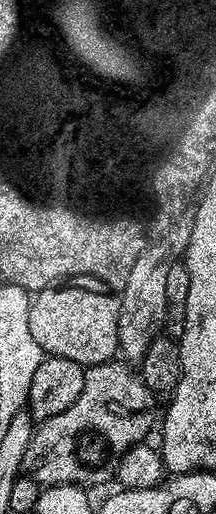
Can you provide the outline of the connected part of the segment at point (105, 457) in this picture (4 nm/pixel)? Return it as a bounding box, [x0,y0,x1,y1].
[24,360,153,485]

